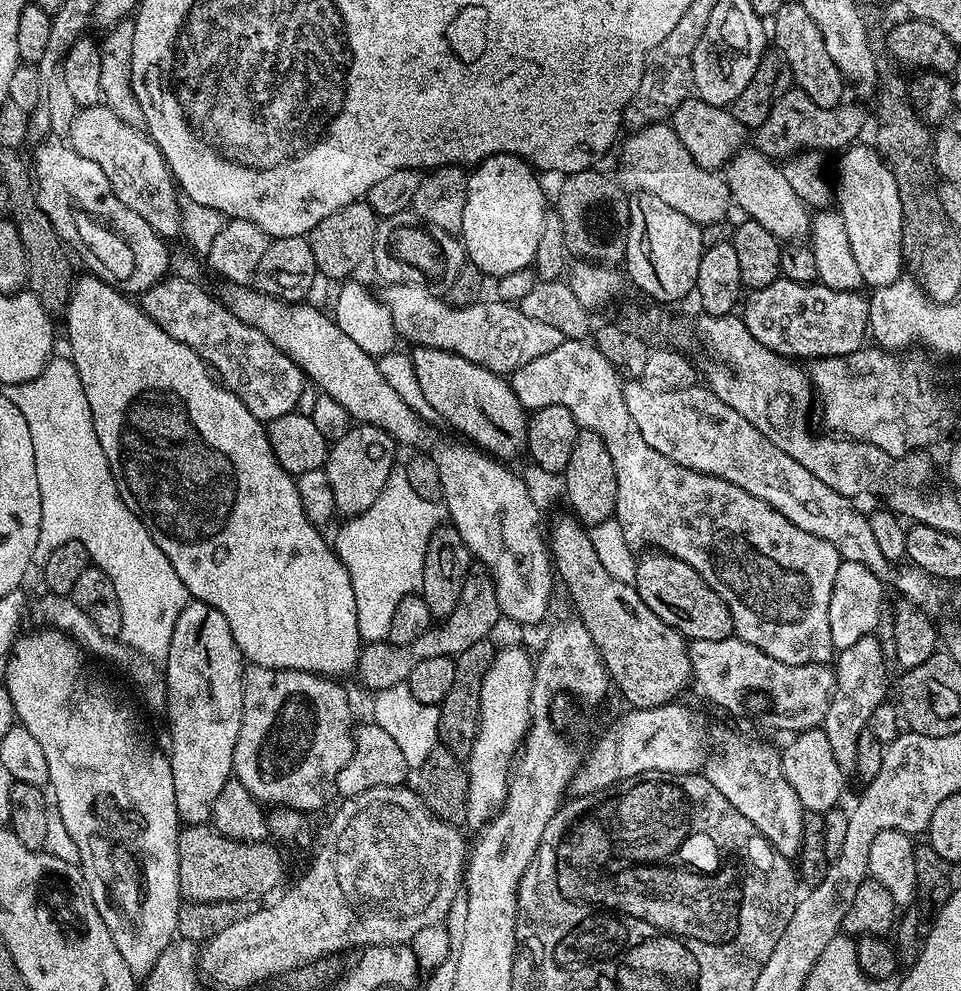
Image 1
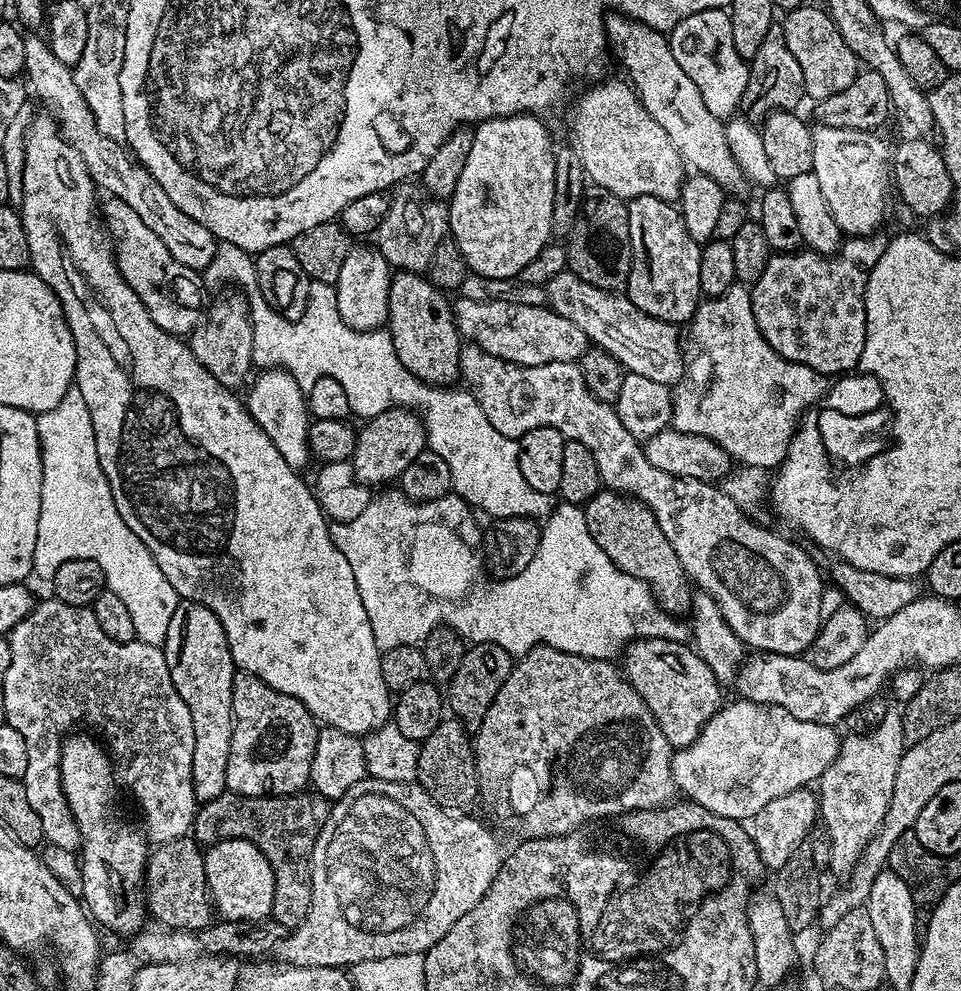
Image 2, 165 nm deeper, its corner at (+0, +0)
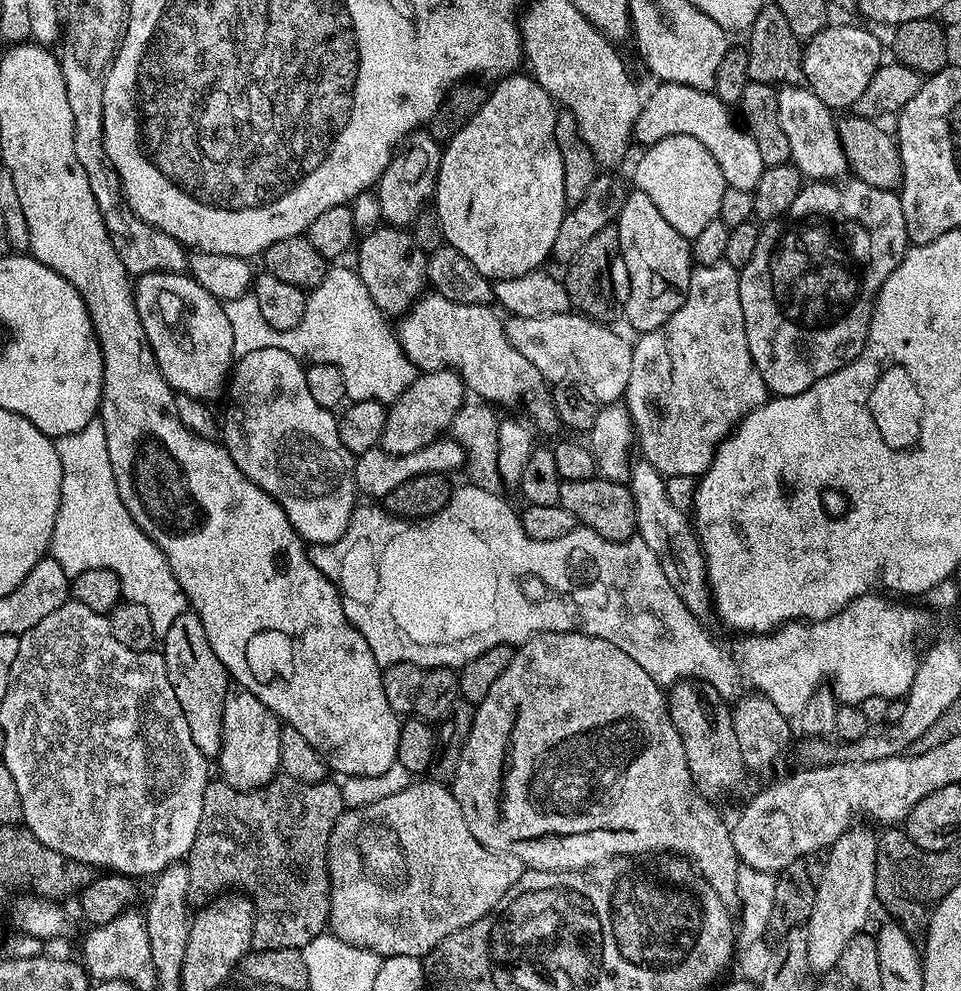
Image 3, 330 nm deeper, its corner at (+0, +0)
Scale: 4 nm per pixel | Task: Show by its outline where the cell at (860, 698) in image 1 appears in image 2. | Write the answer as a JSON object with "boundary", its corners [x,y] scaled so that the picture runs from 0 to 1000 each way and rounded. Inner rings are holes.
{"boundary":[[[925,711],[918,729],[912,731],[907,739],[909,743],[920,745],[915,749],[905,749],[896,743],[879,742],[874,749],[873,761],[864,773],[860,773],[851,788],[851,823],[864,850],[865,879],[870,879],[874,886],[887,881],[887,875],[893,870],[897,858],[901,858],[918,834],[918,825],[922,825],[922,817],[930,801],[930,785],[934,785],[934,769],[944,754],[938,713]]]}

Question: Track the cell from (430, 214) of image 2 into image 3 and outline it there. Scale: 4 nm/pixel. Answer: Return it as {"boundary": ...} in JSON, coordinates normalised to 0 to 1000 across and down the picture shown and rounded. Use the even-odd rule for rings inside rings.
{"boundary":[[[434,131],[419,142],[418,148],[409,156],[389,190],[389,195],[395,201],[395,214],[404,221],[401,223],[405,227],[428,227],[446,209],[447,203],[454,197],[459,152],[459,142],[451,139],[443,131]]]}

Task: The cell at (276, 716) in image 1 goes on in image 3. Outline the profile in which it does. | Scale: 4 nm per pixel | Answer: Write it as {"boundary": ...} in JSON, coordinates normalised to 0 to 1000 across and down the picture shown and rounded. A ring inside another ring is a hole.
{"boundary":[[[238,693],[231,716],[231,757],[227,764],[228,782],[234,791],[255,799],[281,790],[292,778],[293,728],[286,723],[260,696]]]}

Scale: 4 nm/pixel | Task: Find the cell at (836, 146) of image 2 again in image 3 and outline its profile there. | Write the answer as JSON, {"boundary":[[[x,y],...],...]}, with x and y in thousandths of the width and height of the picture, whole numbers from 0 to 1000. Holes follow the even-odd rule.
{"boundary":[[[816,87],[807,94],[810,99],[810,123],[822,142],[823,164],[827,165],[834,179],[845,184],[870,184],[884,166],[878,148],[874,146],[874,131],[871,122],[866,122],[867,110],[862,109],[839,87]]]}

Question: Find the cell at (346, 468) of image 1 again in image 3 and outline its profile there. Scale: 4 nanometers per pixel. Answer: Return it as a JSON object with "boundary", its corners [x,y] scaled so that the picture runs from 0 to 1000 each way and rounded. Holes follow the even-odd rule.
{"boundary":[[[469,371],[434,378],[433,384],[414,403],[407,405],[394,451],[406,458],[431,458],[431,454],[447,450],[469,433],[472,418],[477,418],[484,406],[483,382]]]}

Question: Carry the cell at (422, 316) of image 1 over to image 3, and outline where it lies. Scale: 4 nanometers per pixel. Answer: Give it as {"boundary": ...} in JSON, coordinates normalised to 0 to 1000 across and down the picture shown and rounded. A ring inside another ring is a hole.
{"boundary":[[[598,313],[560,321],[529,319],[524,323],[527,341],[531,341],[531,349],[535,349],[535,353],[539,353],[543,361],[552,364],[552,369],[560,372],[571,388],[594,387],[605,393],[609,400],[616,401],[624,410],[642,407],[648,401],[651,390],[656,385],[658,347],[649,344],[637,331],[640,330],[622,323],[615,323],[613,319]]]}

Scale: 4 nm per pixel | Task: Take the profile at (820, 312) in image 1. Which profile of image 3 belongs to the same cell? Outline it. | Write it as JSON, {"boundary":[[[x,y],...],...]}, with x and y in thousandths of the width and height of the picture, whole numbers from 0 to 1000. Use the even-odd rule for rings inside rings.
{"boundary":[[[890,180],[883,181],[883,183],[879,190],[873,190],[875,187],[870,184],[838,185],[834,189],[830,200],[826,200],[824,205],[824,219],[813,221],[811,224],[796,229],[791,235],[789,248],[786,250],[784,258],[780,259],[780,264],[776,264],[776,268],[769,271],[772,321],[776,325],[776,345],[780,349],[780,361],[787,372],[793,377],[800,397],[807,400],[835,398],[843,390],[847,390],[847,385],[868,377],[873,371],[878,371],[886,363],[890,363],[894,359],[903,343],[907,310],[912,307],[912,296],[915,295],[918,285],[922,285],[922,281],[926,281],[928,273],[937,267],[941,255],[947,249],[943,236],[943,220],[939,216],[939,204],[935,197],[927,190],[905,188]]]}

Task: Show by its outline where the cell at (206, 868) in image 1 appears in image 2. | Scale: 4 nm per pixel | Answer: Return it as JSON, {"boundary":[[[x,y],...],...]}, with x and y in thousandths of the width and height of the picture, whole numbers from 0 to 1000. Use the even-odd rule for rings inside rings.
{"boundary":[[[193,846],[189,848],[178,848],[172,852],[159,855],[154,865],[154,877],[150,880],[150,902],[152,905],[152,911],[154,913],[154,923],[160,929],[163,928],[163,933],[170,934],[175,938],[182,938],[185,940],[198,940],[206,942],[223,928],[223,917],[221,915],[221,905],[216,903],[216,891],[214,890],[214,882],[212,881],[212,866],[210,863],[210,856],[203,847]]]}

